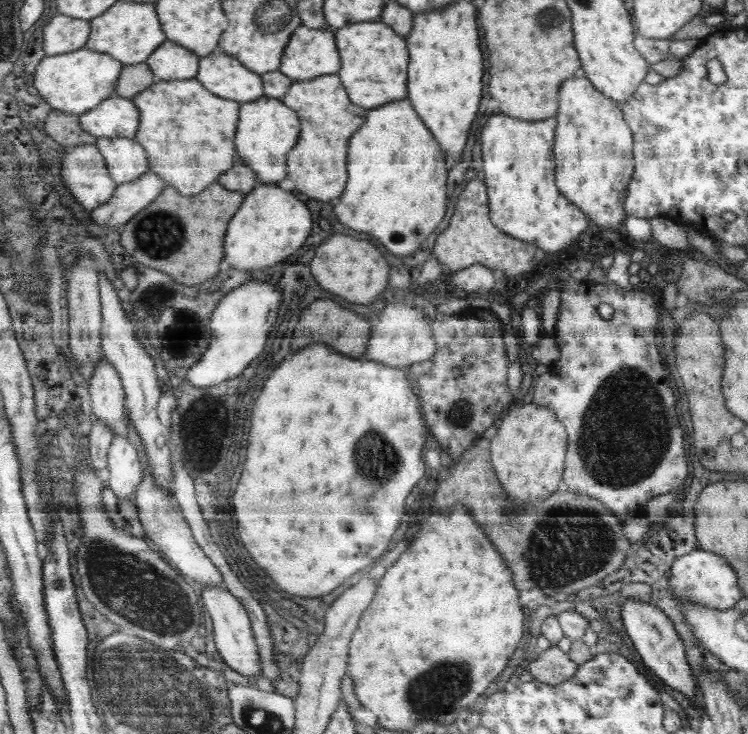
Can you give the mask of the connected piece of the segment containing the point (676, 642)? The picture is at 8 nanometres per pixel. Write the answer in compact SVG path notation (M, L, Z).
M628 598L621 608L621 617L626 632L634 643L636 651L642 656L644 664L670 688L696 701L696 684L692 680L692 672L684 656L684 644L678 638L668 616L662 614L656 606L650 606L648 601Z

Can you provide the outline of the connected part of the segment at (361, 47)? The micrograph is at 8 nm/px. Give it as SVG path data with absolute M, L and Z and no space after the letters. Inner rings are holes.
M381 20L350 24L334 31L338 44L342 66L337 72L348 92L352 92L352 100L362 108L378 108L382 104L407 98L406 74L410 66L410 50L407 39L401 37L390 25Z

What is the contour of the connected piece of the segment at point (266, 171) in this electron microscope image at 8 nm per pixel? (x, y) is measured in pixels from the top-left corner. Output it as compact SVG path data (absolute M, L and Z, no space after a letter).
M263 95L258 100L239 103L239 119L235 132L235 149L238 160L256 173L258 184L287 182L286 158L296 146L301 124L295 109L276 97Z

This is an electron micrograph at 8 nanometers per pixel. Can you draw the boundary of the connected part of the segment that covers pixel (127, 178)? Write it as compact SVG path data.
M131 137L99 138L98 145L107 158L112 177L118 185L142 179L151 171L147 148Z

